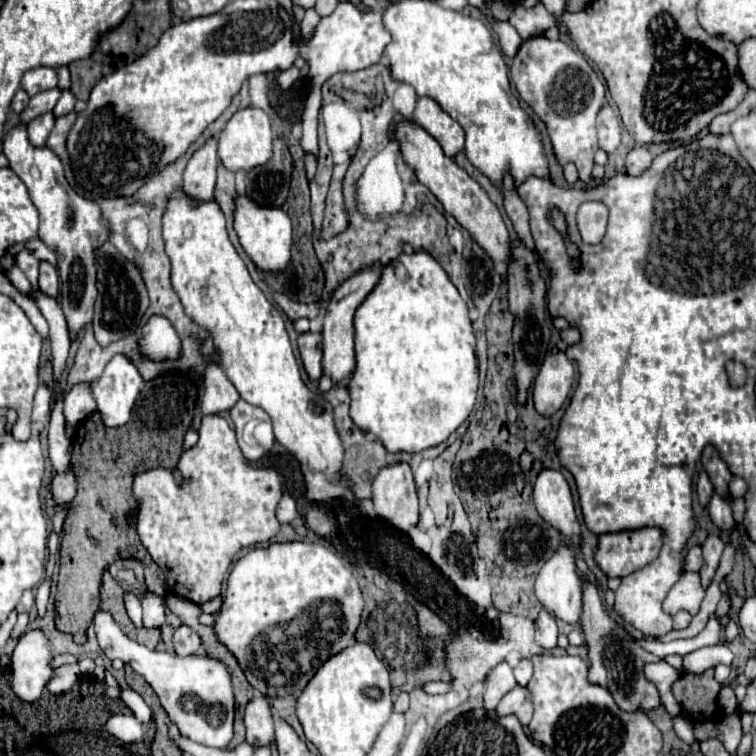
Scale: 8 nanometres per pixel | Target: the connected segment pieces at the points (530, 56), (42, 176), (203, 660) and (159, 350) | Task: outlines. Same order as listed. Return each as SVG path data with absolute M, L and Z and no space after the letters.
M531 37L527 39L517 55L513 57L513 65L511 65L511 81L517 87L517 93L521 95L521 99L539 115L539 119L545 123L547 127L547 135L553 143L553 153L557 157L557 163L561 167L565 167L567 163L575 163L575 167L579 169L579 179L593 187L595 179L593 179L593 155L597 151L597 131L595 131L595 119L599 109L605 105L605 87L603 83L597 79L595 71L591 69L591 65L585 61L585 57L571 49L567 43L563 41L551 41L547 37Z
M15 125L3 139L3 153L9 159L9 167L27 185L31 201L39 211L39 233L37 237L57 255L57 269L61 277L61 301L63 315L71 339L87 325L93 317L93 303L97 299L97 267L95 251L109 241L109 227L103 219L101 207L73 191L65 179L61 159L49 147L33 147L25 125Z
M97 611L97 615L93 617L93 625L105 657L111 661L121 659L129 663L133 671L143 675L145 681L157 693L171 723L175 723L183 735L187 735L195 743L209 747L229 745L229 741L233 739L235 703L233 703L231 673L225 663L209 655L179 657L175 653L147 649L145 645L139 645L137 641L129 639L117 627L117 623L111 619L111 613L107 611Z
M151 317L143 329L141 349L155 361L179 357L179 339L165 317Z

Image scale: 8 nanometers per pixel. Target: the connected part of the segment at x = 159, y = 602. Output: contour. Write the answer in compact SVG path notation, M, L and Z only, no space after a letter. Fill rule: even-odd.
M141 593L141 603L143 603L143 625L147 629L161 627L165 623L165 613L167 613L167 595L155 595L155 593Z

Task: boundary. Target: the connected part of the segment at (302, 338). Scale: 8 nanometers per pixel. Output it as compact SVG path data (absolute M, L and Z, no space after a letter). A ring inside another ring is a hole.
M301 333L297 337L297 345L299 345L299 355L309 379L317 381L323 375L321 333Z

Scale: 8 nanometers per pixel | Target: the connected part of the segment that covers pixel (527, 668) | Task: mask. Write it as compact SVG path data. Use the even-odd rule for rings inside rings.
M523 659L517 667L515 667L515 679L519 685L527 685L529 679L533 675L533 667L531 667L531 661L529 659Z

